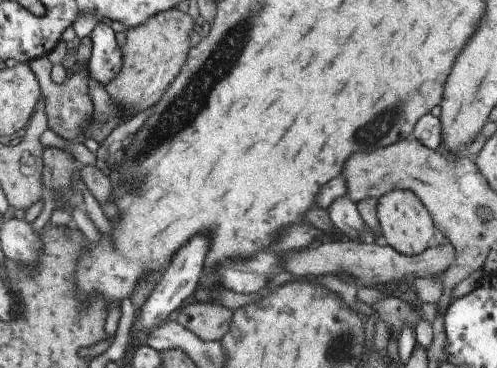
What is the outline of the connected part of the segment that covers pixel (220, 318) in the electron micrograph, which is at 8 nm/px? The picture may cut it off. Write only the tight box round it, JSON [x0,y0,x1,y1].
[177,299,233,342]

